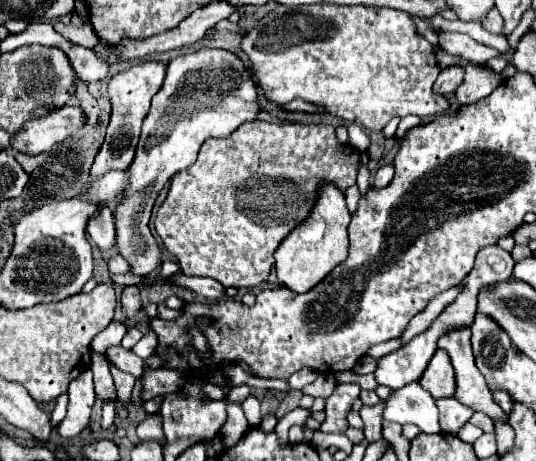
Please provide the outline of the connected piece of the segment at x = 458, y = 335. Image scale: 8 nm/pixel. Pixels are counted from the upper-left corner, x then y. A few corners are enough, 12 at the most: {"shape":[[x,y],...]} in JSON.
{"shape":[[470,327],[450,329],[438,347],[456,371],[456,399],[504,419],[476,369]]}

